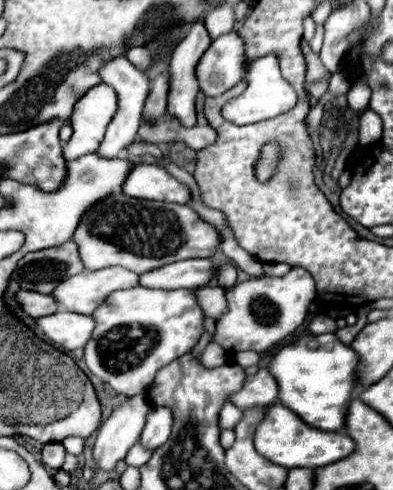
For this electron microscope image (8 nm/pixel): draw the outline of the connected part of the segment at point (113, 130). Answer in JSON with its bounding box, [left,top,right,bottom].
[96,57,150,159]

